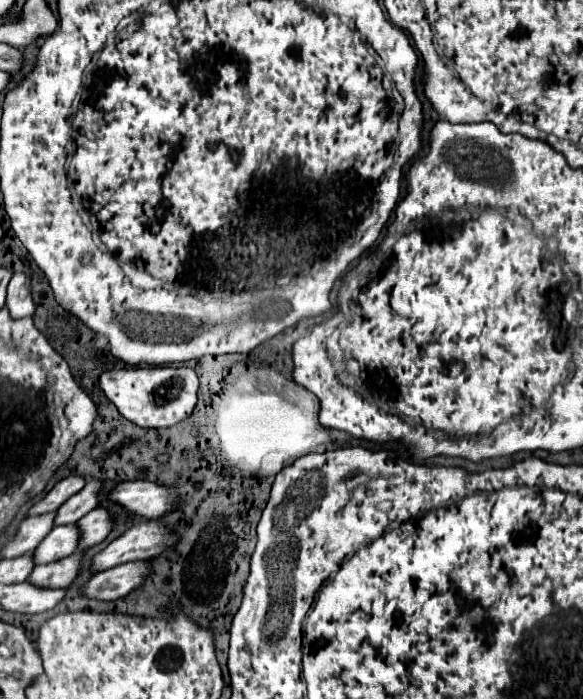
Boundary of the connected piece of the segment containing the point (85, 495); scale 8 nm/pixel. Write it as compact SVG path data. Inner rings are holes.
M92 479L92 481L88 481L86 487L84 487L80 493L76 493L74 497L70 497L70 499L58 509L56 525L76 523L76 521L82 519L88 511L96 509L96 507L100 505L102 485L104 485L104 481L100 481L100 479Z

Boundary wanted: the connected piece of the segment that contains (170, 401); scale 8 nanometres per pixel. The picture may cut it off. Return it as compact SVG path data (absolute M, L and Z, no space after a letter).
M122 367L122 369L110 369L104 371L100 377L100 387L106 393L106 397L118 407L120 415L132 421L138 427L172 427L186 417L192 415L196 407L196 395L198 395L198 375L190 367Z

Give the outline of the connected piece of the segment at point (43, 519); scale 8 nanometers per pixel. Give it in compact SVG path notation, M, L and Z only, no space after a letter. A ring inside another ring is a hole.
M56 511L36 515L36 517L26 517L22 521L18 533L6 541L6 545L2 549L2 557L22 555L22 553L38 547L38 543L54 529L54 517L56 517L54 513Z

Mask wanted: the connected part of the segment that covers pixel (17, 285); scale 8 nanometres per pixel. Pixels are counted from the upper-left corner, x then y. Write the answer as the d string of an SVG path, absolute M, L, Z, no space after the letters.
M14 273L12 281L8 285L6 307L10 309L10 315L14 315L14 319L34 315L36 305L32 301L32 293L30 293L30 281L24 273Z

